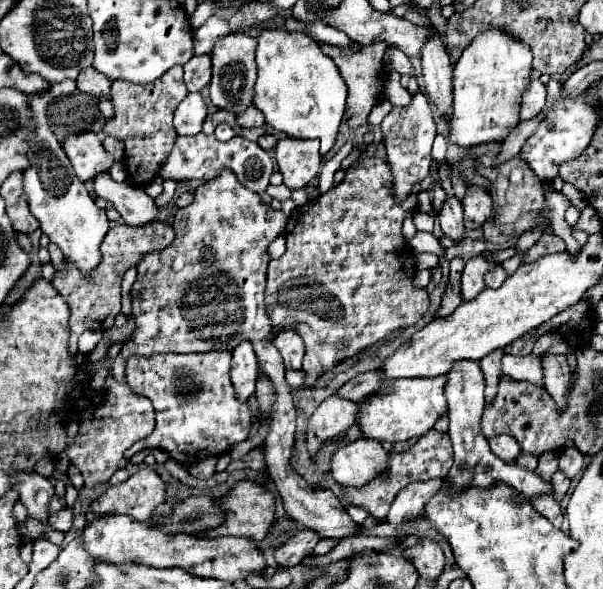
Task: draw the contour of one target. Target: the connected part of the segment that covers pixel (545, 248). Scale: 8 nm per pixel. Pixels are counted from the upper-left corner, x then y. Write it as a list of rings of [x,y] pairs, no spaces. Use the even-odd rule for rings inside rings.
[[[543,234],[529,250],[527,254],[523,256],[521,264],[527,264],[527,262],[535,262],[537,258],[545,256],[545,254],[555,254],[555,252],[565,252],[565,242],[555,236],[555,234]]]

